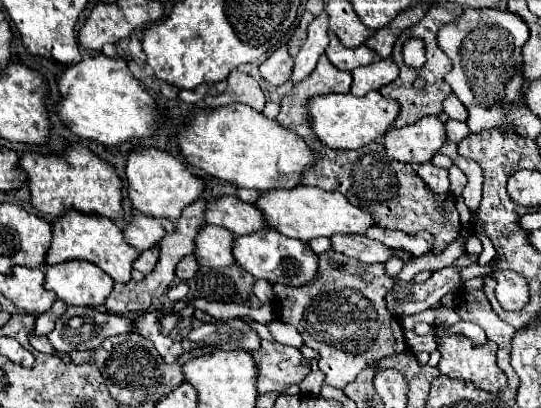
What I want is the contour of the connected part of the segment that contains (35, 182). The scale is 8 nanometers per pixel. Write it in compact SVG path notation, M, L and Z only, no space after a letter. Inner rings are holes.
M68 145L64 155L26 153L20 159L20 167L28 175L32 205L46 215L62 217L68 209L80 213L94 213L110 219L120 219L124 215L120 177L110 163L102 161L82 145Z

